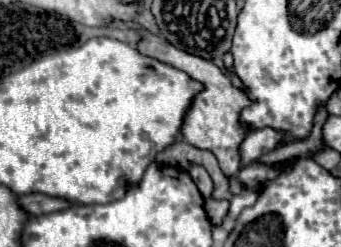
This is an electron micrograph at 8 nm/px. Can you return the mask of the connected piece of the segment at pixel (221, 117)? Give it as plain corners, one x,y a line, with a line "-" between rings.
139,28
141,32
141,40
137,42
137,50
149,58
155,58
163,64
169,64
177,70
183,70
185,74
189,74
193,80
203,84
203,90
199,94
195,94
195,98
191,100
191,106
187,108
187,114
183,118
183,126
181,126
181,136
203,150
211,150
217,160
219,160
219,168
221,172
231,178
235,176
235,172
241,170
241,160
239,160
239,144
245,138
245,134
249,132
241,122
239,122
239,112
241,108
245,108
247,104
251,104
251,100
245,96
243,90
233,88
231,80
209,60
203,60
199,56
191,56
175,46
171,46
163,36
151,34
145,28

